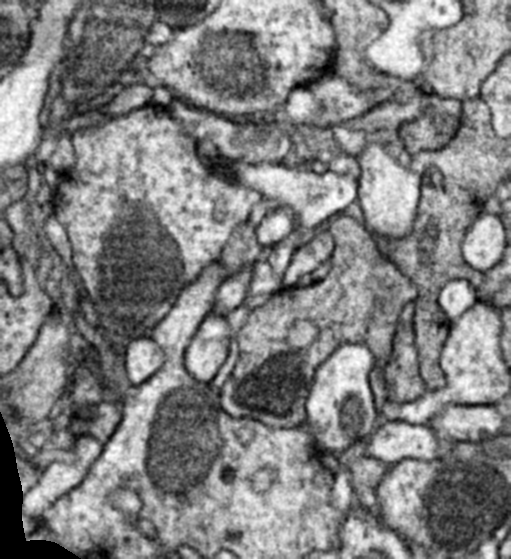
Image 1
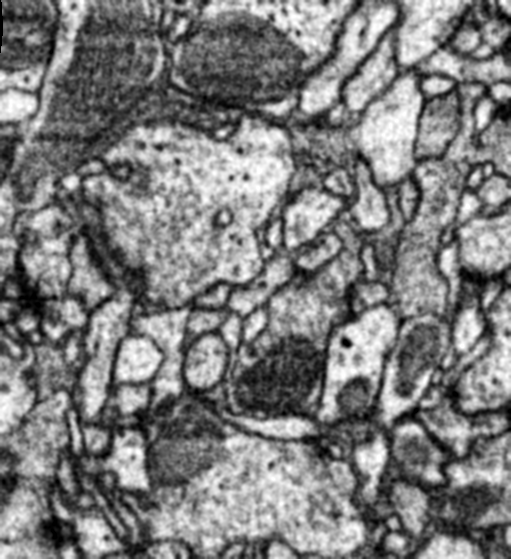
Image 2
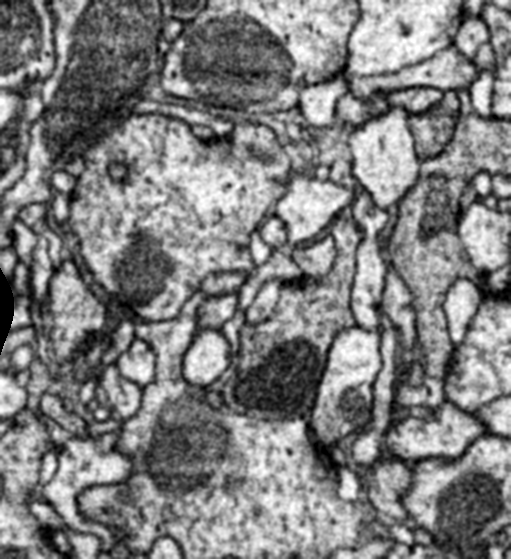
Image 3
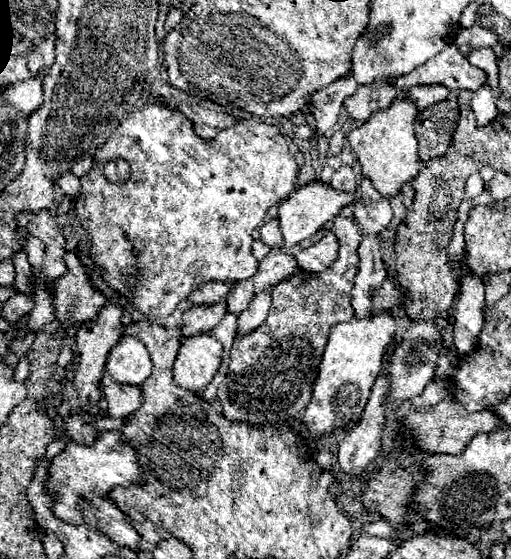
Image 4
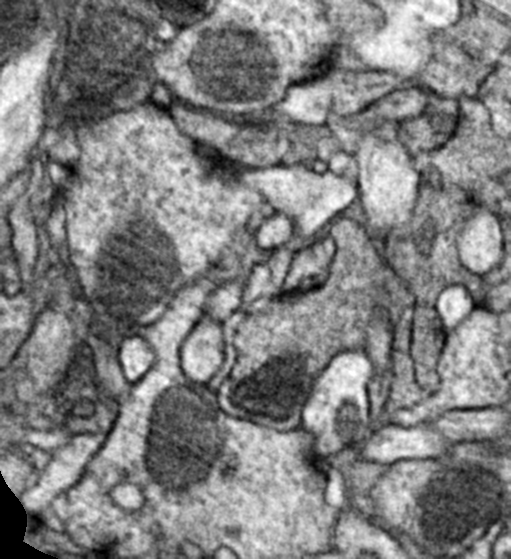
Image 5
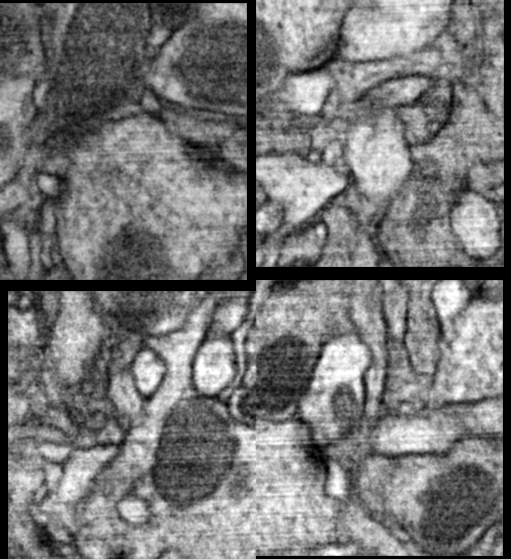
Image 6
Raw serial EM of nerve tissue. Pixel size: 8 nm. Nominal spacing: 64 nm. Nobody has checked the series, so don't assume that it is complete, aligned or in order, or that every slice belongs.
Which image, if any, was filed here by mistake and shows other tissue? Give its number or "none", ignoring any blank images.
none

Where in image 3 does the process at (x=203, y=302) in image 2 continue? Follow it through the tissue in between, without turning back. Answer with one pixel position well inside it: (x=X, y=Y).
(x=219, y=284)

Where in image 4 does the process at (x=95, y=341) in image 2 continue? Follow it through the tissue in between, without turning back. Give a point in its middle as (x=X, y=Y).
(x=95, y=339)

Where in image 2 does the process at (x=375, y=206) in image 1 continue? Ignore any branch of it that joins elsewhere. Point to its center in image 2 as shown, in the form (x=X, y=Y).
(x=386, y=137)

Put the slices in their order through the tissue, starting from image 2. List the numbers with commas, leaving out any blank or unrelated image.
2, 4, 3, 6, 5, 1

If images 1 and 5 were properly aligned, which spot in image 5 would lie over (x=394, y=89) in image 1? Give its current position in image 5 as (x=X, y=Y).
(x=391, y=87)

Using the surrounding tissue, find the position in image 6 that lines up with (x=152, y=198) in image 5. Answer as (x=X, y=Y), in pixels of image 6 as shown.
(x=144, y=201)

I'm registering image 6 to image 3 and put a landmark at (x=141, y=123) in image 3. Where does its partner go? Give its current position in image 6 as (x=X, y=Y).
(x=132, y=126)

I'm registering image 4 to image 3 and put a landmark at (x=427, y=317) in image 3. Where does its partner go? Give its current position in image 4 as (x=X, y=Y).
(x=430, y=317)

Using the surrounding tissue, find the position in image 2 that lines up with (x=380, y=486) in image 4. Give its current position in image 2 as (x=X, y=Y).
(x=392, y=486)

